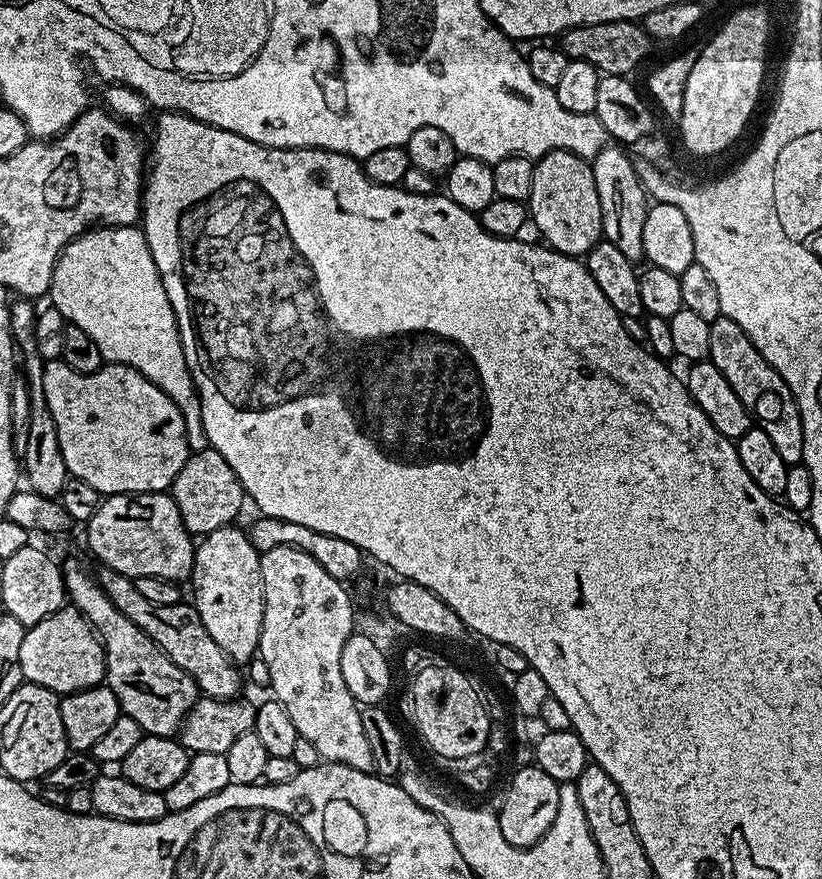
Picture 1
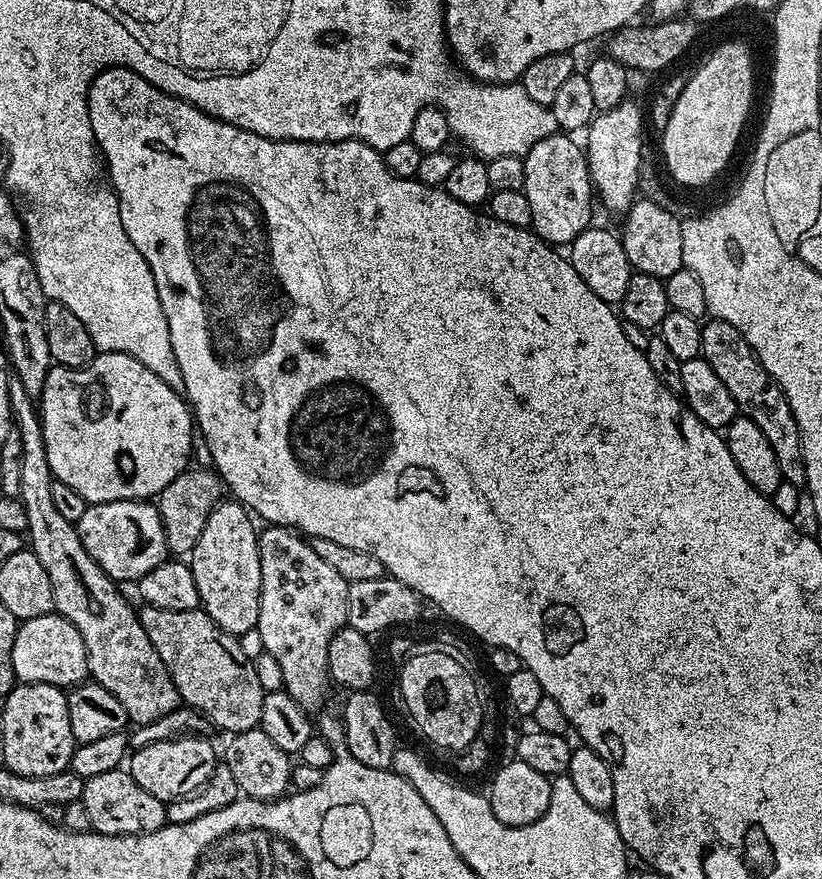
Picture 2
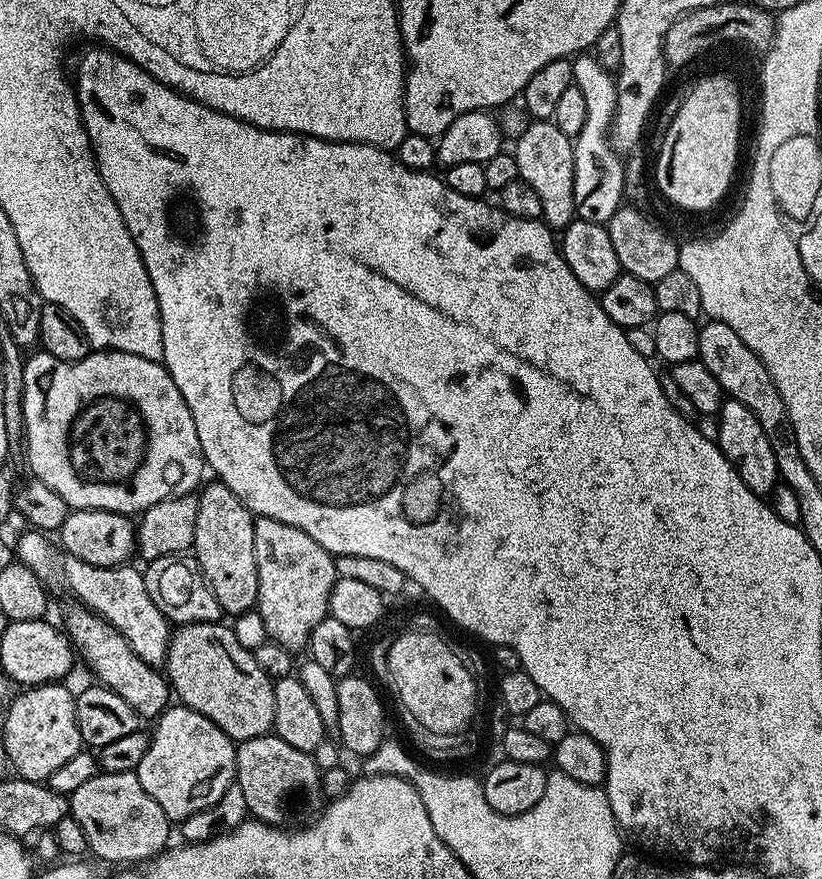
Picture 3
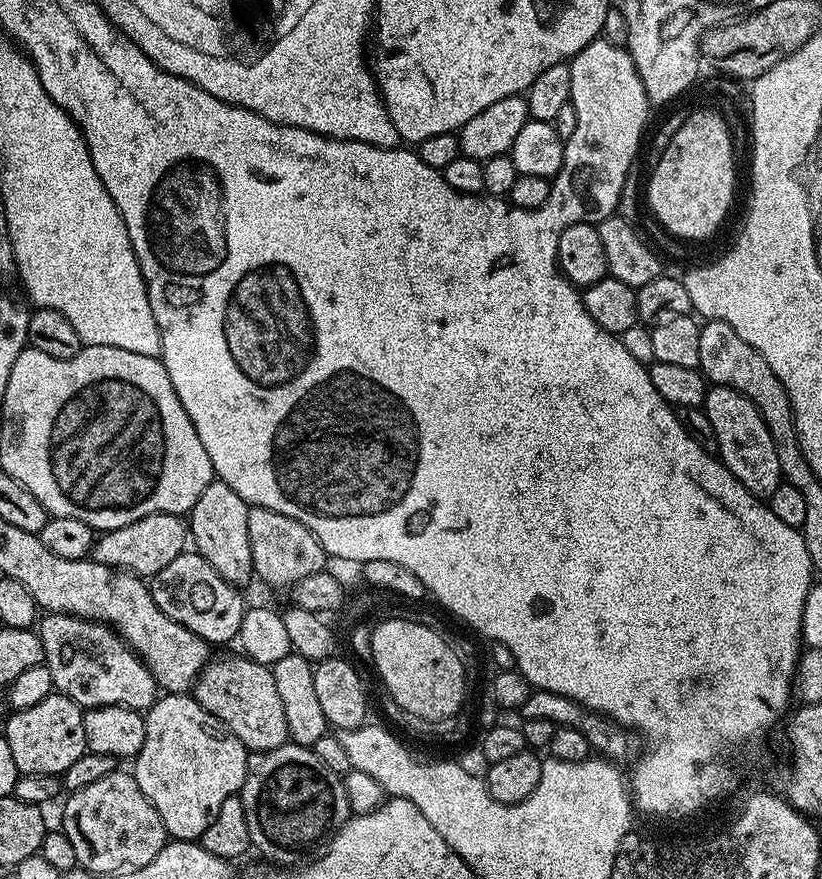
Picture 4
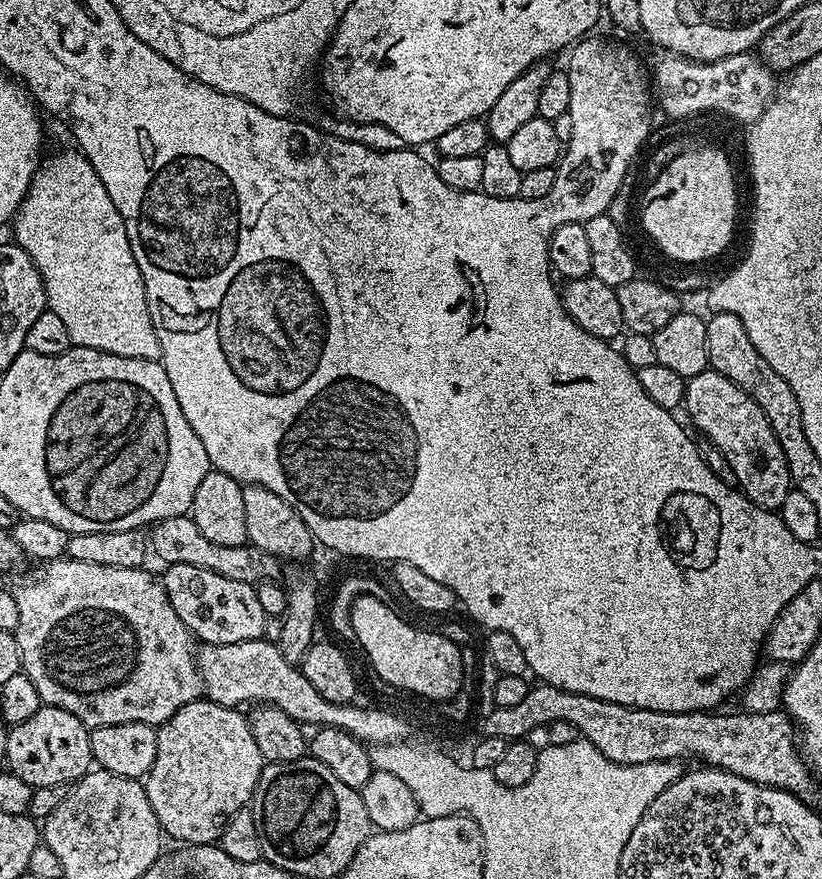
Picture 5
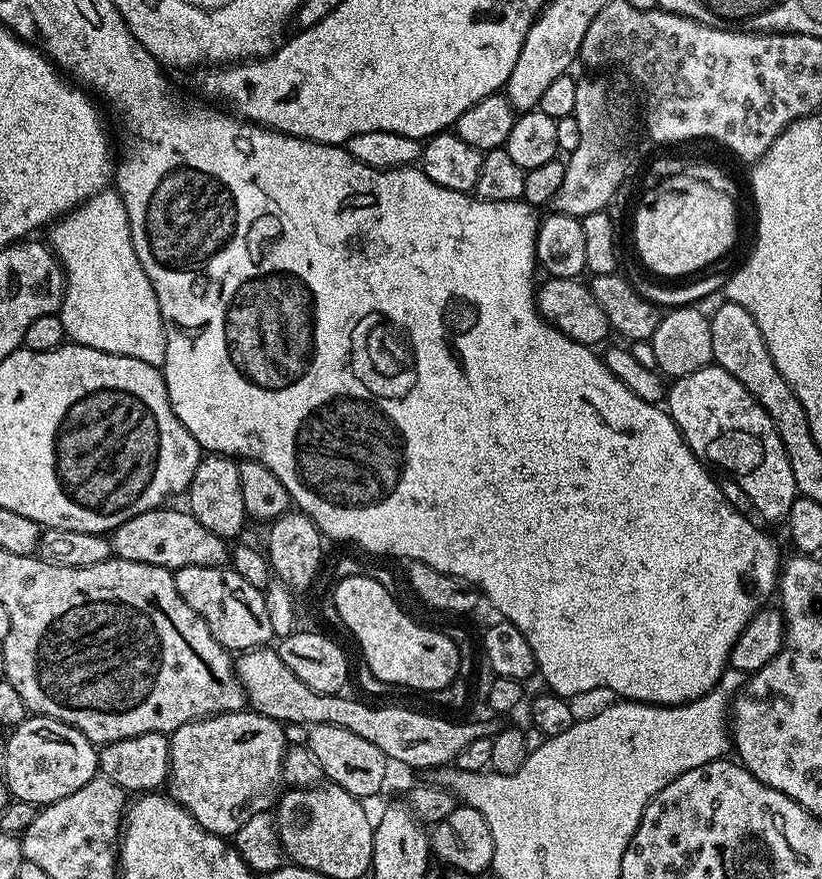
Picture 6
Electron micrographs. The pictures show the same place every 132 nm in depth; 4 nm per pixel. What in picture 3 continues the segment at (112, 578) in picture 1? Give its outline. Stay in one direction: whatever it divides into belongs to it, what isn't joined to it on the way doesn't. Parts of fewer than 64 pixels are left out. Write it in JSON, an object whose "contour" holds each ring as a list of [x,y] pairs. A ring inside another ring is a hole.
{"contour":[[[224,622],[173,627],[168,637],[166,679],[179,703],[210,718],[234,742],[273,731],[273,677],[264,673],[263,666],[244,649],[243,642]]]}

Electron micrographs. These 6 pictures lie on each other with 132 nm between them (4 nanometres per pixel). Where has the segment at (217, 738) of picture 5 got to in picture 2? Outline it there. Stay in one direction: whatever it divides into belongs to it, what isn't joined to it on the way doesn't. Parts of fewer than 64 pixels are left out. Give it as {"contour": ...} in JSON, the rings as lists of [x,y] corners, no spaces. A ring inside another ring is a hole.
{"contour":[[[177,736],[175,740],[159,740],[150,746],[142,746],[131,753],[127,761],[127,771],[142,790],[154,794],[162,801],[177,800],[197,792],[210,778],[218,763],[218,748],[199,736]]]}

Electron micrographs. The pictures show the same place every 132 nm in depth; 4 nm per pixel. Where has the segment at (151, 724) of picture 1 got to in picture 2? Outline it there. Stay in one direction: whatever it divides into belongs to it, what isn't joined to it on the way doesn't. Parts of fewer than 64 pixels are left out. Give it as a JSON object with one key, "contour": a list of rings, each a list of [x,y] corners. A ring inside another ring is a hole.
{"contour":[[[15,374],[8,377],[8,401],[12,411],[12,422],[22,438],[22,490],[18,499],[26,510],[28,537],[32,539],[30,550],[42,562],[46,574],[50,577],[50,586],[54,590],[54,609],[59,615],[66,617],[82,634],[82,642],[86,646],[86,658],[88,659],[88,675],[95,683],[101,684],[118,702],[122,702],[122,710],[126,710],[129,721],[133,725],[149,724],[162,714],[170,714],[173,710],[181,707],[182,701],[162,658],[158,658],[158,650],[150,646],[150,638],[146,638],[146,630],[142,630],[137,609],[128,605],[128,600],[119,592],[117,581],[111,580],[86,554],[86,546],[82,546],[82,538],[78,538],[78,530],[75,523],[62,518],[57,507],[54,506],[51,494],[51,484],[54,481],[50,462],[46,462],[46,446],[42,438],[42,426],[40,425],[40,413],[34,398],[26,394],[25,387]]]}

